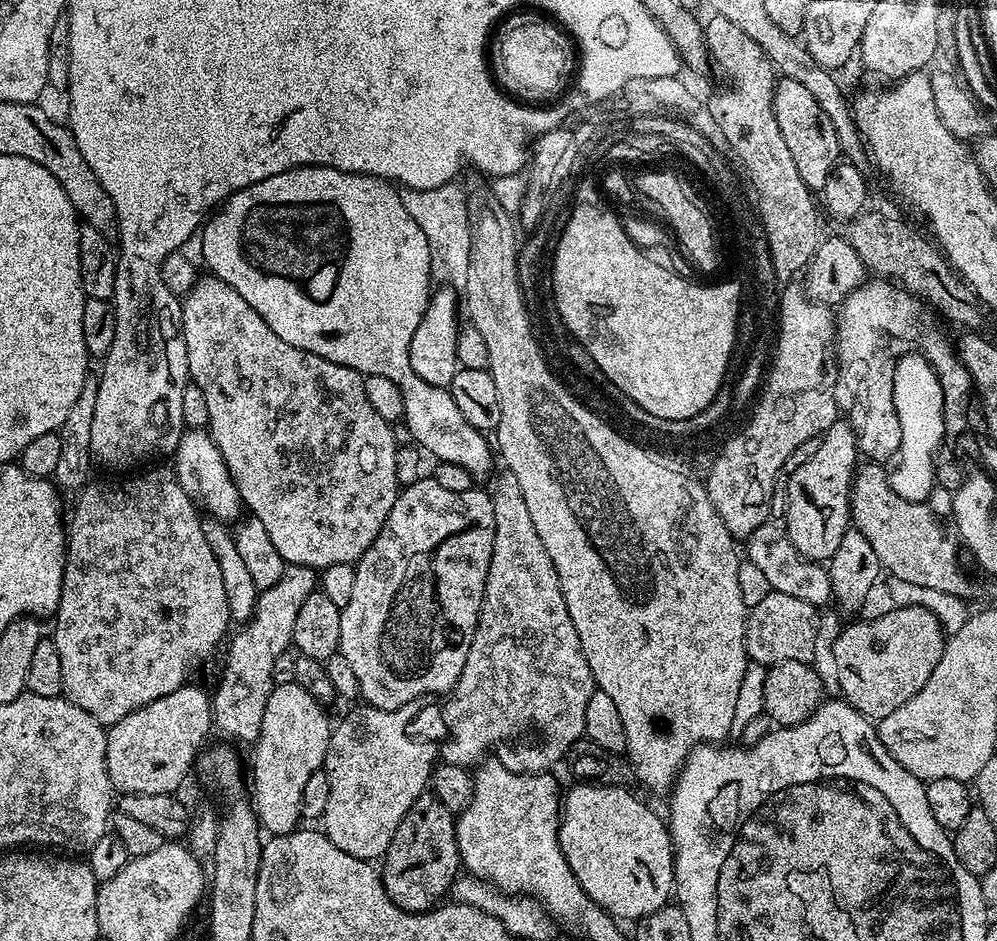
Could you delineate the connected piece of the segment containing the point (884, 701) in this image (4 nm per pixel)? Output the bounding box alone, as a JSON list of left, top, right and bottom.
[832,606,946,722]

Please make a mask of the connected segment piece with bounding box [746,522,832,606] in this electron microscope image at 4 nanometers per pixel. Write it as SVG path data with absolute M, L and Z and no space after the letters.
M769 522L758 526L754 534L746 541L748 555L746 560L762 570L763 576L769 582L771 591L791 594L794 598L802 598L806 602L823 606L832 600L832 587L828 577L827 567L823 563L807 560L797 548L792 545L787 531L779 523Z

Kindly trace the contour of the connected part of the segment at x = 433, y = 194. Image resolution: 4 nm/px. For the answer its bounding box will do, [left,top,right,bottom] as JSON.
[402,182,473,290]

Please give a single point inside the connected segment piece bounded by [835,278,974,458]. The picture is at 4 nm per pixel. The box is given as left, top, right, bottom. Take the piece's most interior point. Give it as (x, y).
(876, 306)

